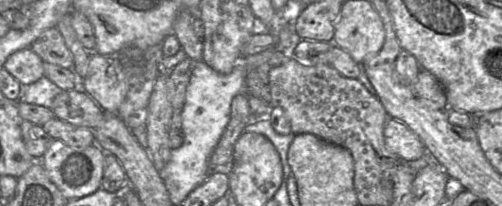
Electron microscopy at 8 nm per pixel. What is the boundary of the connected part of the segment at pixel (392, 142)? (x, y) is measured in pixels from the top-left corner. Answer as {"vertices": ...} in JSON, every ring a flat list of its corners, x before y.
{"vertices":[[391,117,384,126,384,142,389,151,406,161,417,160,427,152,421,139,406,124]]}

